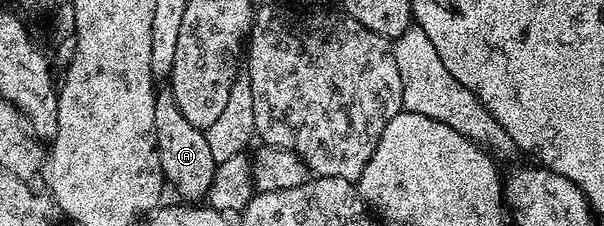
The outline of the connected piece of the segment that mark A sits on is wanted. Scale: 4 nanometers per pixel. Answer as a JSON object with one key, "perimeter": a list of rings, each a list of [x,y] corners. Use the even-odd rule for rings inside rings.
{"perimeter":[[[161,87],[156,93],[154,102],[154,134],[156,149],[162,166],[165,181],[181,196],[184,202],[200,202],[207,197],[212,179],[216,173],[216,160],[210,154],[210,146],[206,143],[204,132],[190,126],[172,97],[171,87]]]}

